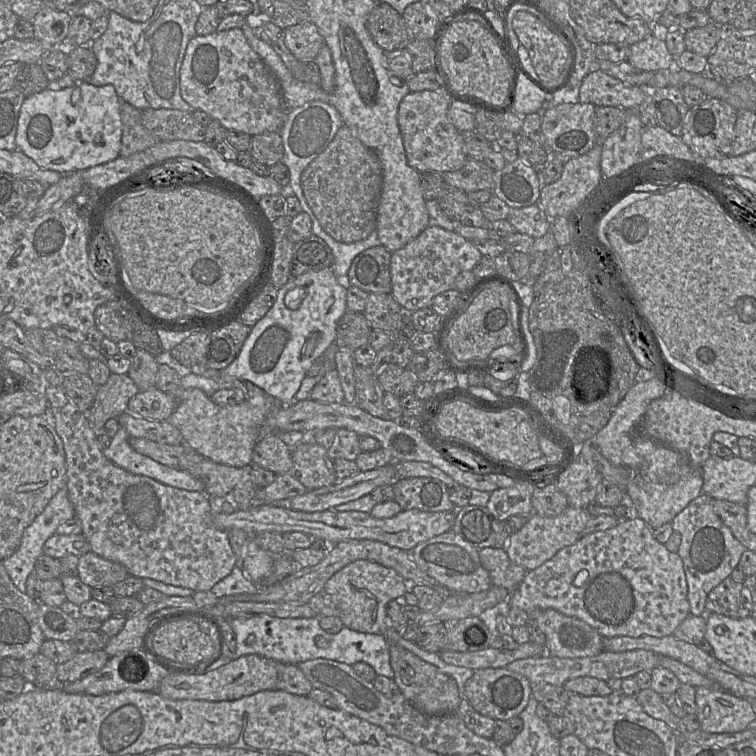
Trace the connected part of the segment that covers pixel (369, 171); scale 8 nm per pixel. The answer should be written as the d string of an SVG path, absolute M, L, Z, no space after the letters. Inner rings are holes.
M342 125L332 141L302 172L305 199L323 230L335 240L353 243L376 229L376 214L383 183L377 154Z

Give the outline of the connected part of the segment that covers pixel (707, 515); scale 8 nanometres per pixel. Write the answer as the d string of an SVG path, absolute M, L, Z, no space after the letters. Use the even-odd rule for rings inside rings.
M701 493L692 500L672 520L674 531L681 534L681 544L677 553L683 561L690 603L690 614L703 616L706 614L706 599L709 592L720 584L738 565L746 548L735 538L732 531L716 514L713 507L714 499Z

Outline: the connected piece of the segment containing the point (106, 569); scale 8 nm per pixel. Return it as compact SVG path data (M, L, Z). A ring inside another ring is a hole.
M92 551L79 557L77 569L77 577L91 588L112 587L129 576L124 565L106 560Z

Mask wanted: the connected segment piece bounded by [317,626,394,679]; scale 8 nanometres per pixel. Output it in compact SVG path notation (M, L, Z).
M343 626L336 634L327 632L326 635L317 636L322 636L328 641L328 647L321 649L320 658L342 662L351 666L357 662L365 662L376 671L377 675L394 679L394 672L390 664L389 643L384 636L373 633L362 633L346 626Z

